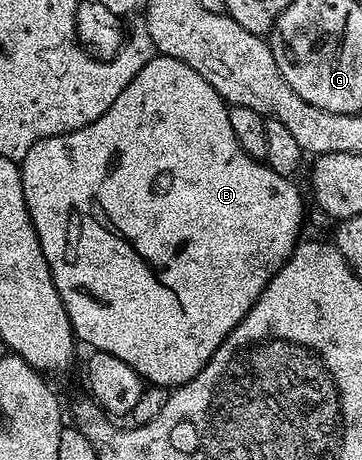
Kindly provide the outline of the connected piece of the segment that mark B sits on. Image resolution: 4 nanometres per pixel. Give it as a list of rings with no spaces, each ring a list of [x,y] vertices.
[[[154,55],[143,71],[139,71],[139,75],[123,87],[123,95],[119,95],[119,99],[115,99],[113,106],[99,115],[95,123],[35,143],[35,147],[31,147],[31,151],[27,151],[25,158],[19,162],[25,202],[39,235],[47,267],[71,319],[74,338],[80,344],[82,341],[85,345],[93,345],[89,347],[98,353],[110,353],[115,355],[115,359],[123,359],[127,367],[140,375],[142,382],[166,391],[185,385],[199,375],[209,356],[225,342],[227,335],[231,335],[247,311],[251,311],[269,280],[297,248],[302,236],[305,201],[300,191],[292,185],[294,182],[290,178],[279,175],[264,160],[243,151],[239,139],[235,139],[235,131],[231,131],[229,110],[230,106],[221,100],[199,71],[191,71],[191,67],[187,67],[187,63],[179,63],[179,59]]]

